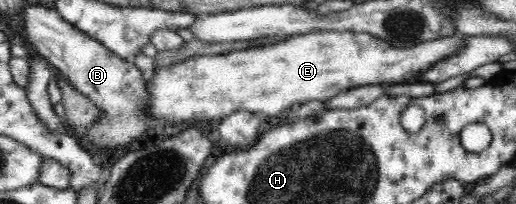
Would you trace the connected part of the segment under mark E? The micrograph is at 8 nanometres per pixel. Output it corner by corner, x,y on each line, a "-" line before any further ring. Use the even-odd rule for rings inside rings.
326,30
302,35
291,35
278,42
249,49
232,51
225,55
196,55
185,58
167,67
155,69
148,74
150,80
151,102
147,111
155,120
165,120
168,124
198,120
204,118
224,118
238,111
252,113
262,112
266,116
285,114
289,109
309,100
326,101
341,92
372,84
384,82
408,82
420,72
424,74
430,67
444,59
451,58
463,50
466,36
450,34
436,40
421,41
420,44
410,45
412,48
400,48
398,45
388,45
386,40
368,32
352,32
348,30

